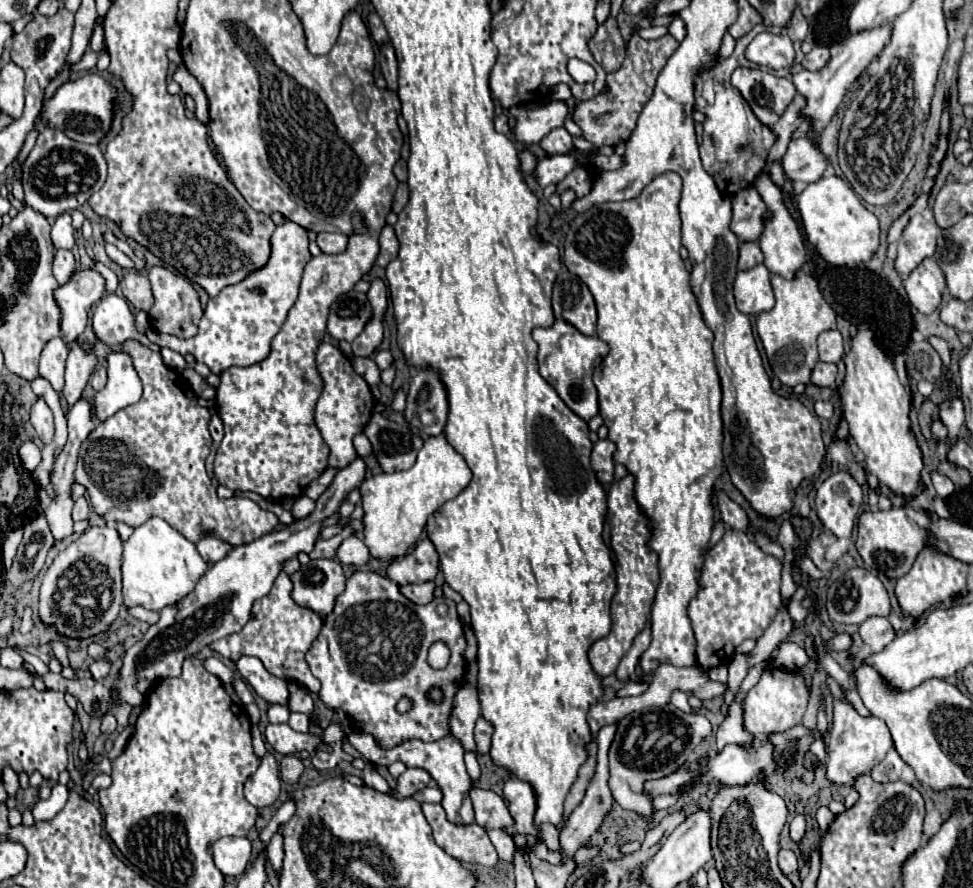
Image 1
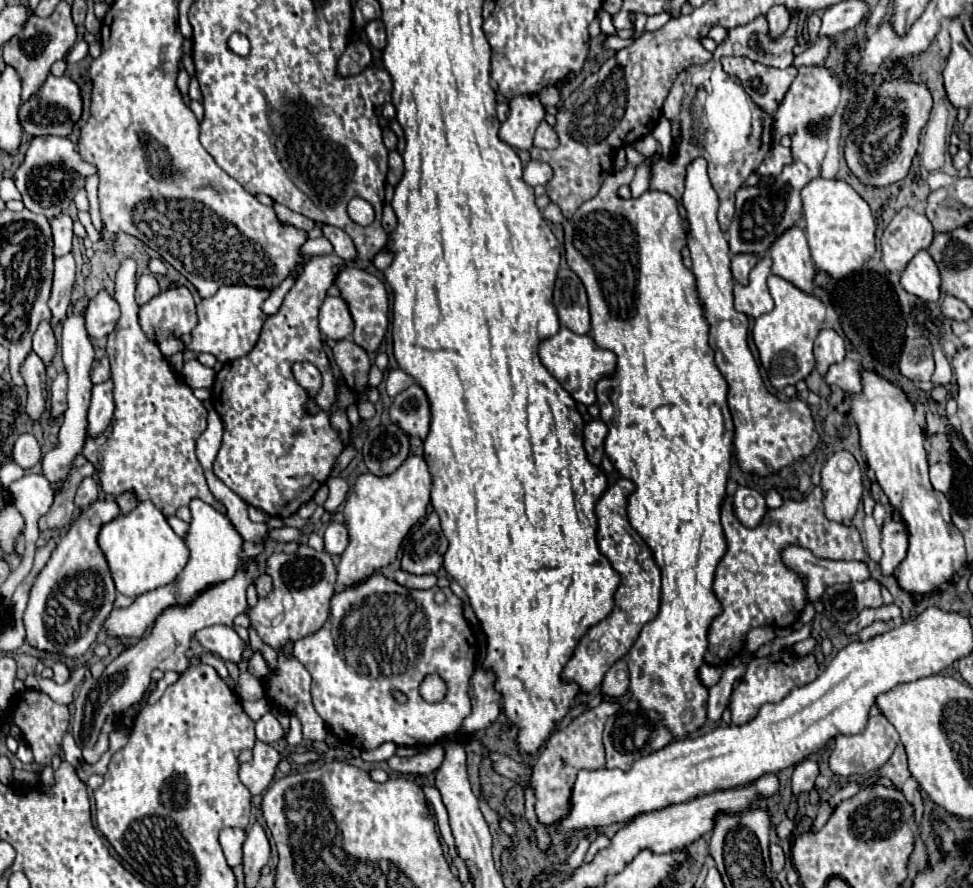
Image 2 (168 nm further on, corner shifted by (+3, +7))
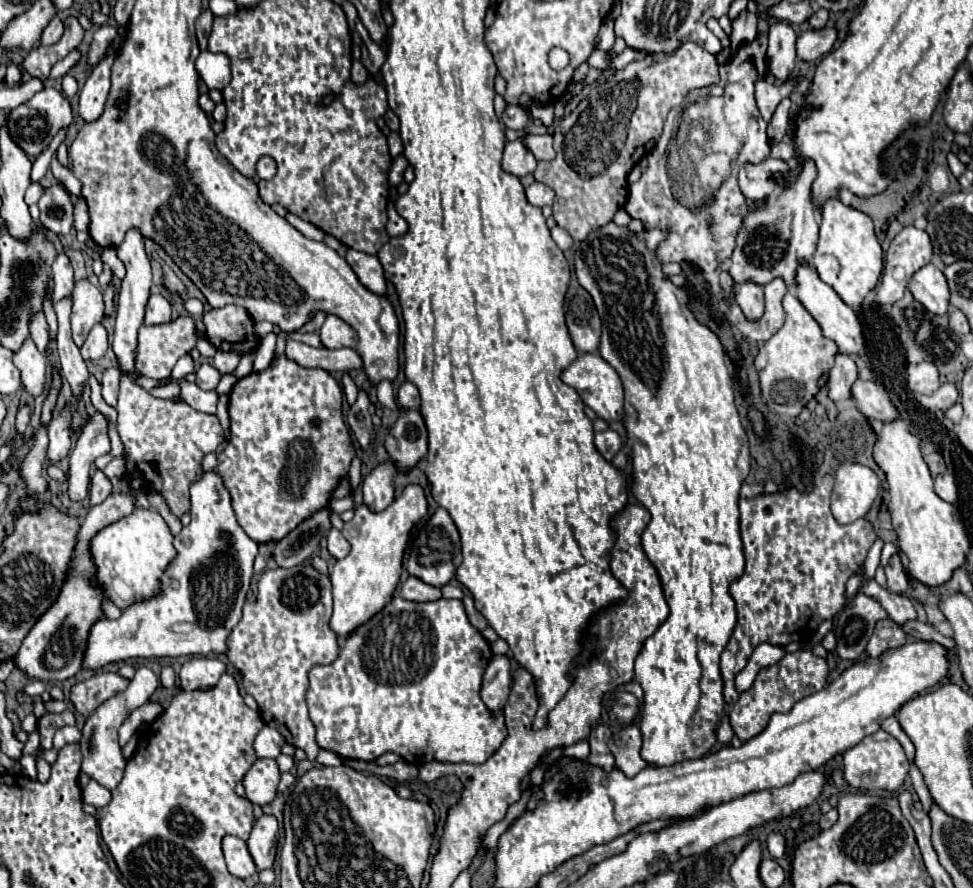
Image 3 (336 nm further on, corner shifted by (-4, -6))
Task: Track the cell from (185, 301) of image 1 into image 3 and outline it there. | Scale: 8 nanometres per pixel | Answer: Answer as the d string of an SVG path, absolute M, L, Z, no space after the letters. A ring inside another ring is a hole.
M181 316L163 326L141 326L139 328L139 346L137 346L137 356L135 356L135 372L141 376L147 376L147 378L165 380L165 378L169 378L175 362L195 348L195 342L197 342L195 324L189 316Z

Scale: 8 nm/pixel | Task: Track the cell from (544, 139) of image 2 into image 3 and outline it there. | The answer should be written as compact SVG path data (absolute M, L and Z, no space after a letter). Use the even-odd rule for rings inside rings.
M549 134L545 136L527 136L523 140L525 148L533 152L533 156L537 160L553 160L555 158L555 150L553 150L553 138Z

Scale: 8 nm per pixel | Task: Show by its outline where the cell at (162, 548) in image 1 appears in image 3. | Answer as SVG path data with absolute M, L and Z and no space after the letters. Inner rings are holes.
M135 508L133 514L101 528L89 544L89 554L97 568L95 582L105 592L105 596L123 608L127 602L139 602L139 598L151 598L159 590L159 574L167 568L167 562L175 558L173 534L155 510Z

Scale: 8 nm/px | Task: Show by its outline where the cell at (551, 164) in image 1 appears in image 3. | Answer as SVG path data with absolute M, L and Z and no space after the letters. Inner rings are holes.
M533 182L527 190L525 190L525 194L527 194L527 200L533 204L533 206L551 206L553 204L553 198L555 198L555 192L549 188L549 186L545 186L545 184L539 184L539 182Z

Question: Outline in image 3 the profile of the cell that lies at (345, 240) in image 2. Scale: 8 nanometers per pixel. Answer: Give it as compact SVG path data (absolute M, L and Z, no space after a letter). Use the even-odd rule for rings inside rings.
M347 250L345 256L347 264L353 268L353 272L357 274L359 282L375 292L375 294L385 294L387 284L385 284L385 276L383 276L383 266L379 262L377 256L373 254L365 254L365 252L357 252L357 250Z

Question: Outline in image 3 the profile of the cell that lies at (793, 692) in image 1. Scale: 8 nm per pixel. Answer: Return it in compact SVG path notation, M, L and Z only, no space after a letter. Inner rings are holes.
M797 650L793 654L785 654L785 658L773 666L759 670L753 686L741 692L739 702L729 712L729 722L739 740L749 740L765 730L771 714L783 712L787 714L799 700L819 692L827 684L829 668L823 658L813 656L809 650Z

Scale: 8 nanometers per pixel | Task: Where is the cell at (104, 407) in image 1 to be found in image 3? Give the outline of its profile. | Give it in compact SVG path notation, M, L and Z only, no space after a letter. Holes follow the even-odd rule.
M97 412L91 422L83 428L73 452L69 454L69 500L81 502L89 494L89 466L97 456L103 456L111 450L107 436L109 422L101 412Z

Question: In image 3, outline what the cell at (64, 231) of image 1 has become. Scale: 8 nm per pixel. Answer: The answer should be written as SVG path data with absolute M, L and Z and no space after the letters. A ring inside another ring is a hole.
M61 252L55 258L51 270L53 270L53 302L59 302L59 300L67 298L73 290L73 284L75 284L73 268L71 268L69 258Z

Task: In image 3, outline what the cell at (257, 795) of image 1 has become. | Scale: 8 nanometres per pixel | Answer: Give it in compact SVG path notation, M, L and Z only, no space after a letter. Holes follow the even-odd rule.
M257 760L249 772L243 776L245 794L253 804L265 806L275 798L279 784L279 768L275 760Z

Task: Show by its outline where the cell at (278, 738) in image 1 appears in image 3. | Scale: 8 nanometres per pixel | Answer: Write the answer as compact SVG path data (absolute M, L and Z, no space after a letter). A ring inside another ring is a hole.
M265 726L253 742L257 758L277 758L281 754L281 746L285 744L283 736L277 730L271 730L271 726Z

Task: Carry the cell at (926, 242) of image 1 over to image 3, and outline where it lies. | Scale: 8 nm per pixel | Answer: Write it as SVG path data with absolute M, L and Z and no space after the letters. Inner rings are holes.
M905 226L891 242L889 250L887 250L887 256L885 256L885 268L883 268L883 278L881 278L881 286L877 288L877 294L875 294L875 302L879 306L885 306L885 304L893 304L897 300L903 298L903 292L907 288L907 282L909 278L919 270L923 268L925 264L929 264L933 260L933 246L931 246L931 240L929 240L929 234L925 230L917 230L915 226Z

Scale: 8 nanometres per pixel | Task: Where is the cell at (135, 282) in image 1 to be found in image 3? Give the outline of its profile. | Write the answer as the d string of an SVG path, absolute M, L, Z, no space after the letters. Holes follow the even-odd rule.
M151 294L145 310L145 324L155 326L155 324L167 324L171 322L171 304L165 296L161 294Z

